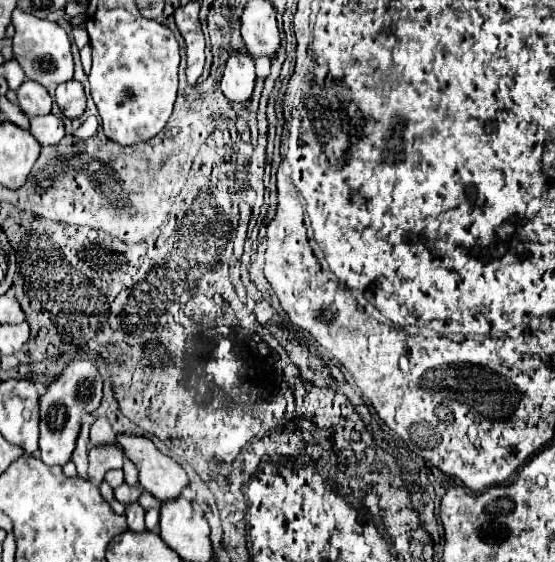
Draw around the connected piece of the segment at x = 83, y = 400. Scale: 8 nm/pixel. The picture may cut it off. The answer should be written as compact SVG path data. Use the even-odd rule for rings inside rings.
M68 361L66 367L46 385L46 391L40 395L40 459L48 465L64 465L70 461L80 435L82 417L100 407L104 379L94 361Z

